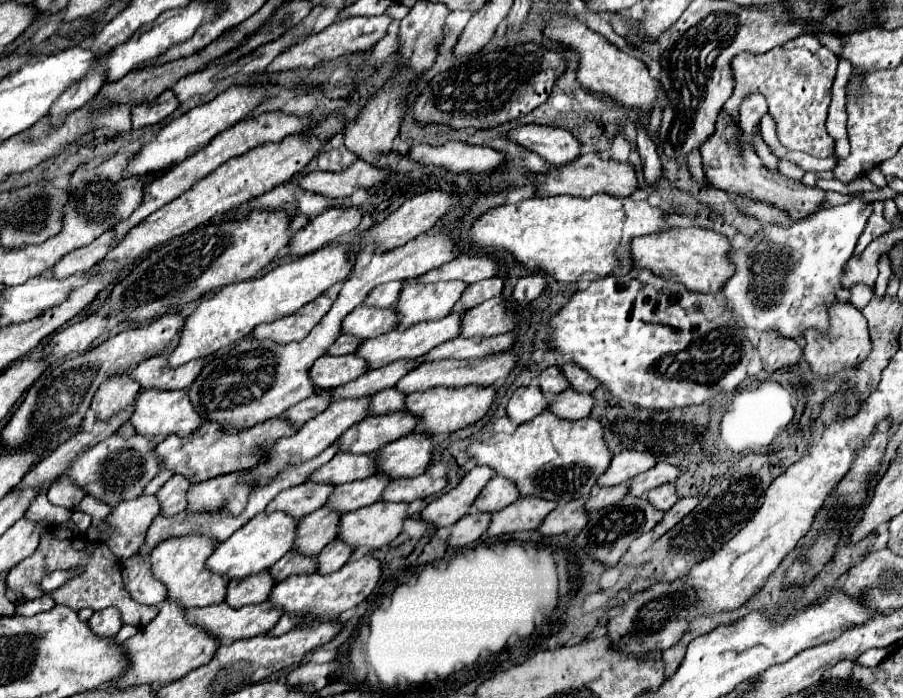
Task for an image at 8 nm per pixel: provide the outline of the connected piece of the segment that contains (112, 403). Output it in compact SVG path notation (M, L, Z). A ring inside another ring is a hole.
M124 373L124 377L116 375L112 381L104 381L104 385L100 385L90 407L96 411L98 419L110 419L118 409L130 405L132 399L136 399L138 391L140 385L136 385L128 373Z

